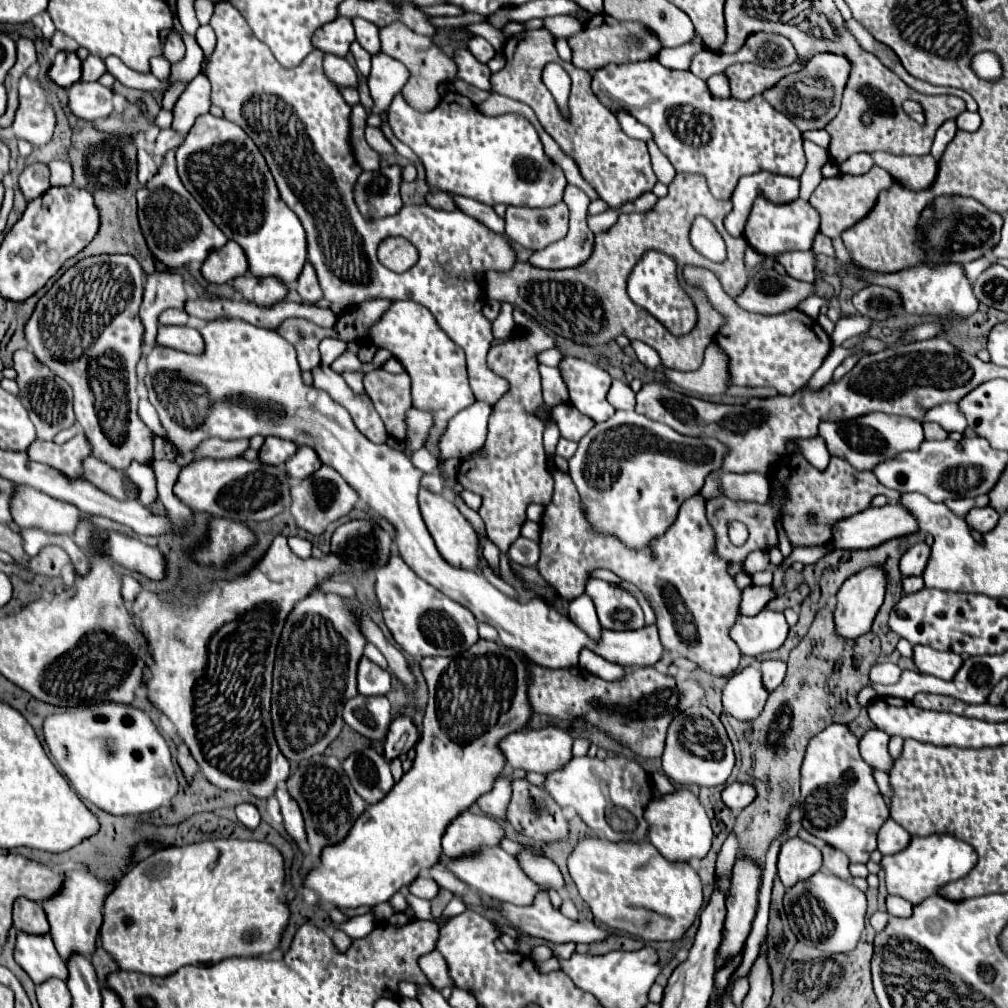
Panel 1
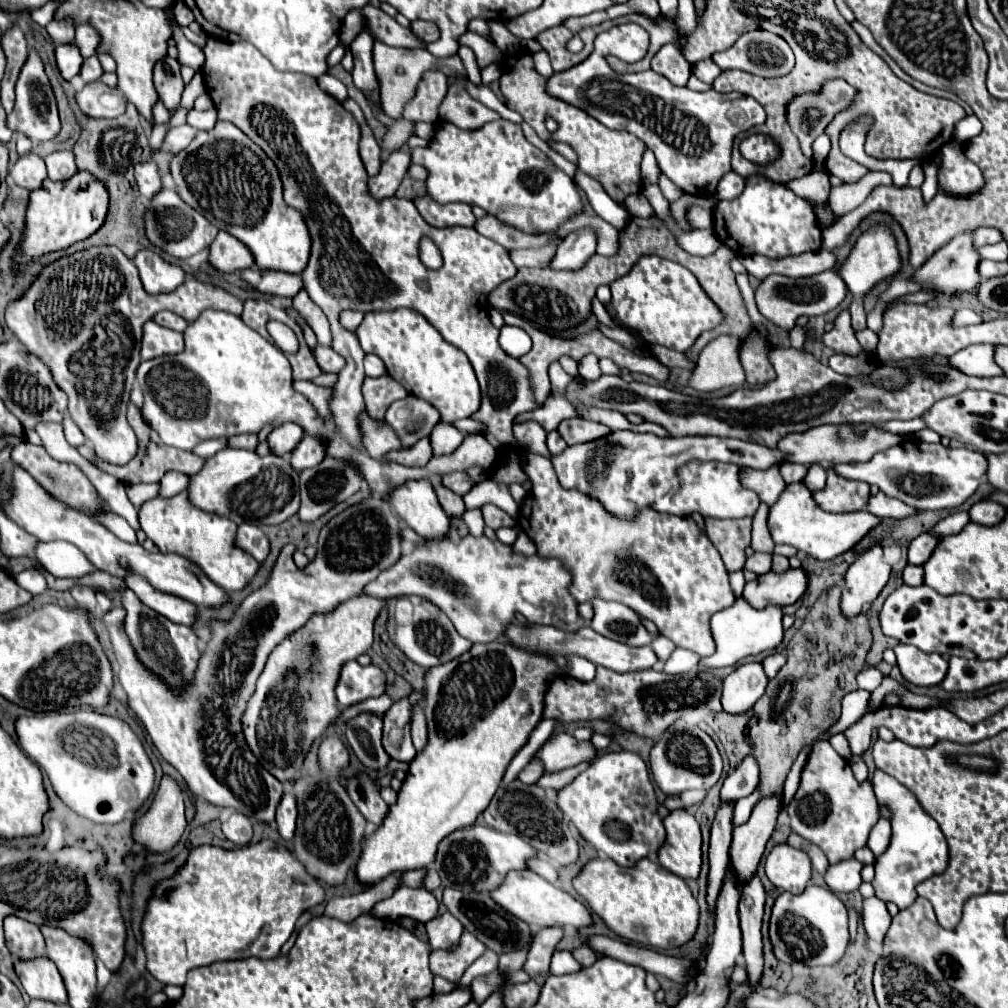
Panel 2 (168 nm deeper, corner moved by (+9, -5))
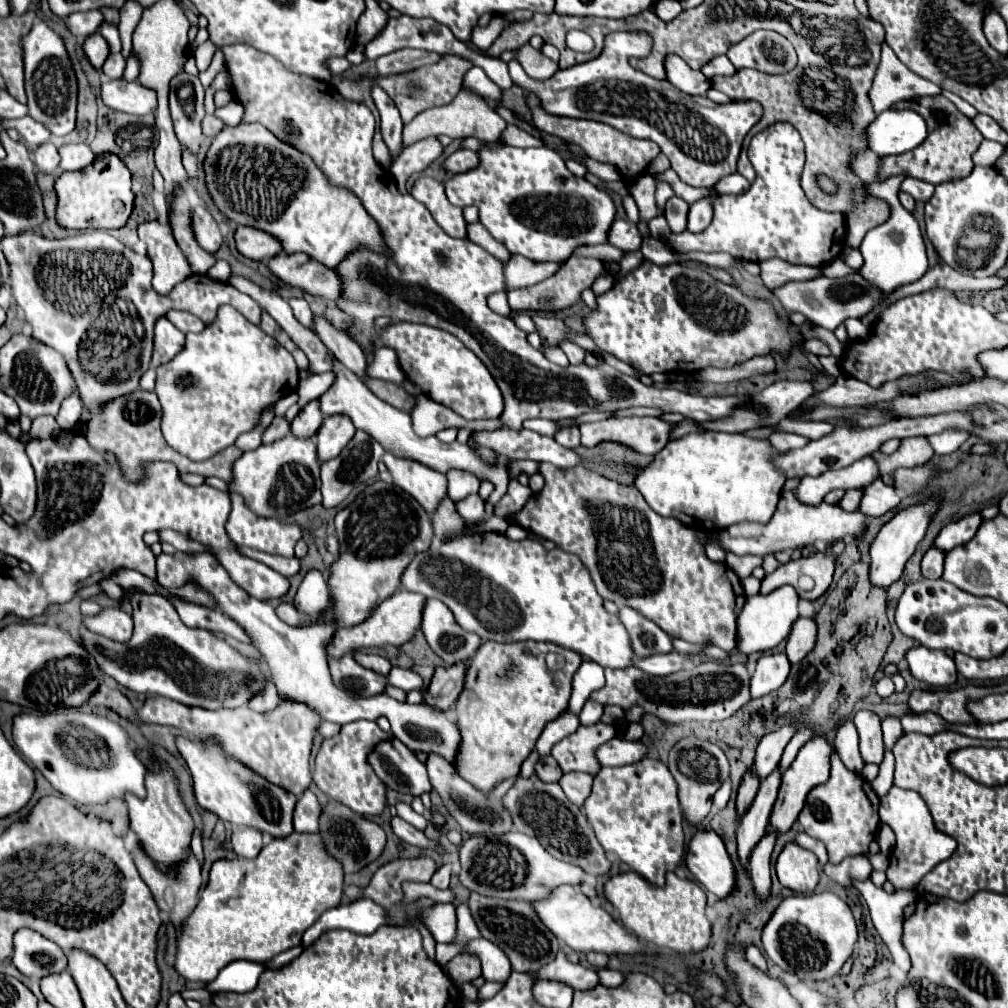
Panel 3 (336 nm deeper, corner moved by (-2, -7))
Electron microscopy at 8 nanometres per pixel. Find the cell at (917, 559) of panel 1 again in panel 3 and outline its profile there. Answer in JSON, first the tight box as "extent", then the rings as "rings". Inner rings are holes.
{"extent":[934,514,982,552],"rings":[[[970,514],[970,516],[962,518],[962,520],[956,520],[956,522],[946,524],[940,530],[940,534],[936,536],[934,548],[940,548],[942,552],[950,552],[952,548],[970,542],[972,536],[976,534],[980,522],[982,522],[982,516],[980,514]]]}

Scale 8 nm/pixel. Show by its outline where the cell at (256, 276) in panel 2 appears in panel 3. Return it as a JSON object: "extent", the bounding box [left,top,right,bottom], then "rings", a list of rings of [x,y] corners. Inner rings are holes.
{"extent":[268,252,340,302],"rings":[[[284,252],[268,260],[268,270],[292,288],[300,288],[312,296],[334,302],[340,296],[338,276],[332,268],[322,268],[322,264],[310,260],[308,256],[286,256]]]}

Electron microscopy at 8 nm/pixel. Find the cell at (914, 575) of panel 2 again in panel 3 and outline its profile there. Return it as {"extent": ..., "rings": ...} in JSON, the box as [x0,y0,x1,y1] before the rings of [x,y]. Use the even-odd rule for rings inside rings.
{"extent":[922,548,944,580],"rings":[[[930,548],[922,558],[922,576],[938,580],[942,576],[942,564],[944,564],[944,552],[940,552],[938,548]]]}

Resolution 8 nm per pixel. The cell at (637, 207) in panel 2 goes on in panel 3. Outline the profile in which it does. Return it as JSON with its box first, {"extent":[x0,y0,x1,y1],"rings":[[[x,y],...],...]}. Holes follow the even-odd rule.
{"extent":[656,184,674,210],"rings":[[[658,184],[658,186],[656,186],[656,206],[658,206],[660,210],[664,210],[666,200],[672,198],[672,196],[674,196],[674,192],[672,192],[672,188],[670,188],[668,184]]]}

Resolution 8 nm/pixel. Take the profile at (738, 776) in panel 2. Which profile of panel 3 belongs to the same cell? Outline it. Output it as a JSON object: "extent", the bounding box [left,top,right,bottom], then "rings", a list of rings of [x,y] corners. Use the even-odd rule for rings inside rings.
{"extent":[750,726,794,780],"rings":[[[790,726],[780,728],[778,732],[766,734],[756,748],[756,758],[754,758],[754,764],[750,766],[752,774],[758,776],[760,780],[770,776],[774,772],[774,768],[778,766],[780,756],[792,736],[794,736],[794,728],[790,728]]]}

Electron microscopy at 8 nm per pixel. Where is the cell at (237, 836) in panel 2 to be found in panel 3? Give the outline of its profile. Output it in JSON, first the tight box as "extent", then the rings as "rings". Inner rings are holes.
{"extent":[232,826,262,858],"rings":[[[236,826],[232,832],[232,848],[242,858],[254,858],[262,850],[262,832],[250,826]]]}

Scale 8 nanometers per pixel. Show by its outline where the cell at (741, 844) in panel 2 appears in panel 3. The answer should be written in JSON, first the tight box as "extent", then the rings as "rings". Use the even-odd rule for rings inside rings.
{"extent":[766,738,832,834],"rings":[[[810,738],[798,752],[796,760],[790,764],[790,768],[784,772],[782,776],[782,786],[780,786],[780,792],[778,792],[778,798],[774,802],[774,808],[772,808],[772,814],[770,814],[770,820],[768,820],[768,826],[766,826],[766,834],[784,834],[792,828],[792,824],[796,822],[802,806],[804,806],[804,798],[806,794],[818,786],[818,784],[824,784],[828,780],[828,774],[830,774],[830,754],[832,754],[832,746],[826,742],[826,738]]]}

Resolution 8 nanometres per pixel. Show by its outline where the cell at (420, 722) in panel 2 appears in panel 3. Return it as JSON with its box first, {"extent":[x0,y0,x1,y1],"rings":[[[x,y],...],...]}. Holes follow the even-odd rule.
{"extent":[426,752,514,834],"rings":[[[430,752],[426,760],[426,770],[432,786],[438,790],[442,798],[442,804],[446,806],[448,814],[460,824],[462,830],[466,830],[468,834],[502,834],[514,830],[514,826],[510,824],[510,814],[502,808],[502,804],[496,802],[492,796],[478,792],[476,788],[472,788],[472,784],[468,784],[460,776],[454,776],[454,770],[444,756]]]}

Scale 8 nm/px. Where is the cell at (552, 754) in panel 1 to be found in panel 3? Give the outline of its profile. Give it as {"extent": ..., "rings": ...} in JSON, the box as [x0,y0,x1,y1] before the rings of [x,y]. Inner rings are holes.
{"extent":[594,738,646,766],"rings":[[[612,738],[600,748],[596,748],[594,756],[602,766],[622,766],[632,764],[634,760],[642,760],[646,748],[640,742],[626,742],[622,738]]]}

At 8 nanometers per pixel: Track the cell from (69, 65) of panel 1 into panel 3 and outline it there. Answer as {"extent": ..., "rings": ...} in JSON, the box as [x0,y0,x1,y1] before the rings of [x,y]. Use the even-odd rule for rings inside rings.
{"extent":[82,34,108,70],"rings":[[[92,34],[92,36],[88,36],[86,42],[82,44],[82,50],[84,50],[88,62],[90,62],[96,70],[100,70],[102,64],[104,64],[104,60],[106,60],[106,56],[108,56],[108,44],[106,44],[106,40],[104,40],[100,34]]]}

